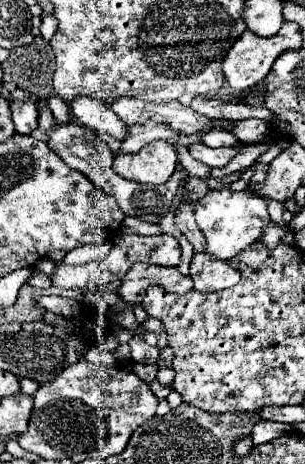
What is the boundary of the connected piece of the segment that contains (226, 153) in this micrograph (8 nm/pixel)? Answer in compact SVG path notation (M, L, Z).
M201 142L191 144L189 152L191 152L191 156L195 160L207 164L209 168L223 168L237 154L235 148L209 148L209 146L201 144Z

